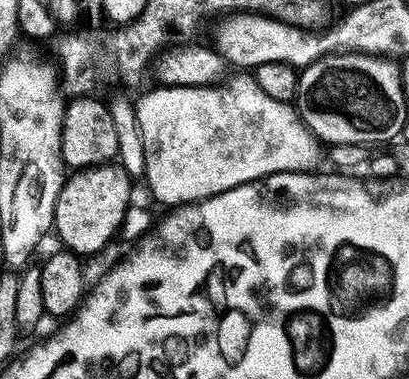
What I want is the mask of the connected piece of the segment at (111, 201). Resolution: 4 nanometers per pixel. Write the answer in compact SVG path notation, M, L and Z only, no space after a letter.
M119 163L107 165L92 165L89 169L77 169L65 180L62 191L58 195L56 204L56 224L54 232L60 237L65 250L77 255L84 253L96 253L108 245L108 240L115 238L120 231L120 224L129 207L130 191L133 187L133 178L129 177L127 171Z

